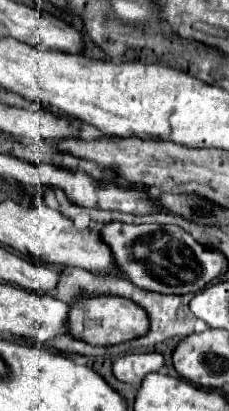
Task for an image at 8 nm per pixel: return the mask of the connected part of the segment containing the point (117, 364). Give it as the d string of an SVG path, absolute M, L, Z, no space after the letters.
M159 352L127 354L113 362L113 374L117 380L139 386L145 374L157 372L163 366L163 356Z

